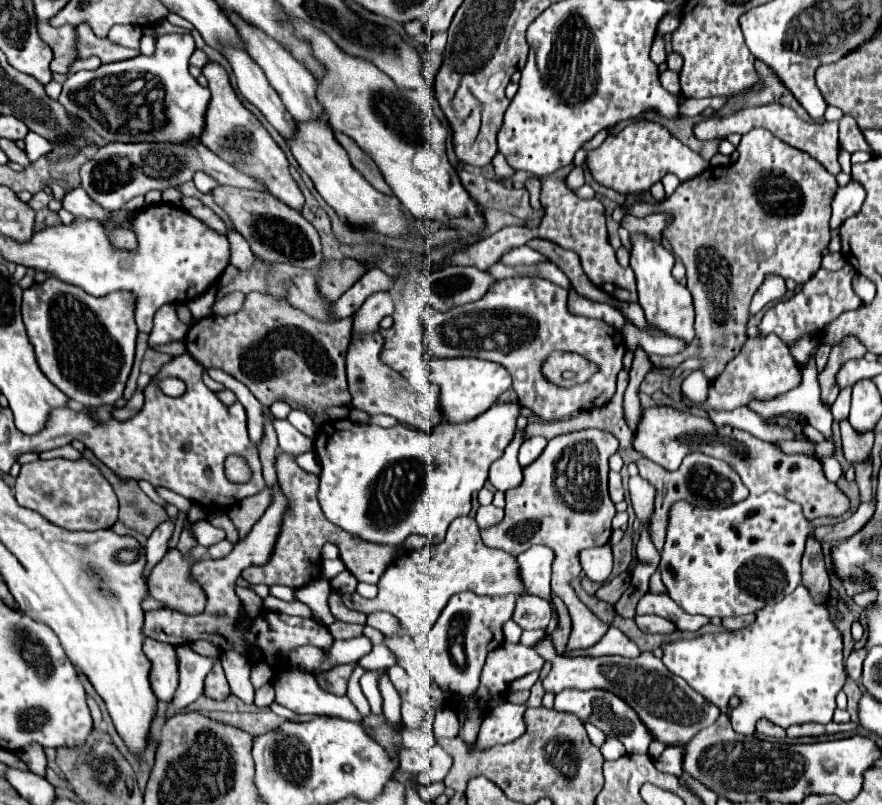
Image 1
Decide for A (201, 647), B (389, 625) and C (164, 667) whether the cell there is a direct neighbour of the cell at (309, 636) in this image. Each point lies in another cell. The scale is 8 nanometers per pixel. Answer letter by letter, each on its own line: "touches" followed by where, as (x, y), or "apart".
A: touches (207, 641)
B: apart
C: touches (161, 641)

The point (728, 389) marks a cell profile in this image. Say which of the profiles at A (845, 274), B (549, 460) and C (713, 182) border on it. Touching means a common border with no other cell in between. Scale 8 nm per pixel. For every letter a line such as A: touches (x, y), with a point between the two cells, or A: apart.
A: touches (777, 336)
B: apart
C: touches (729, 361)

